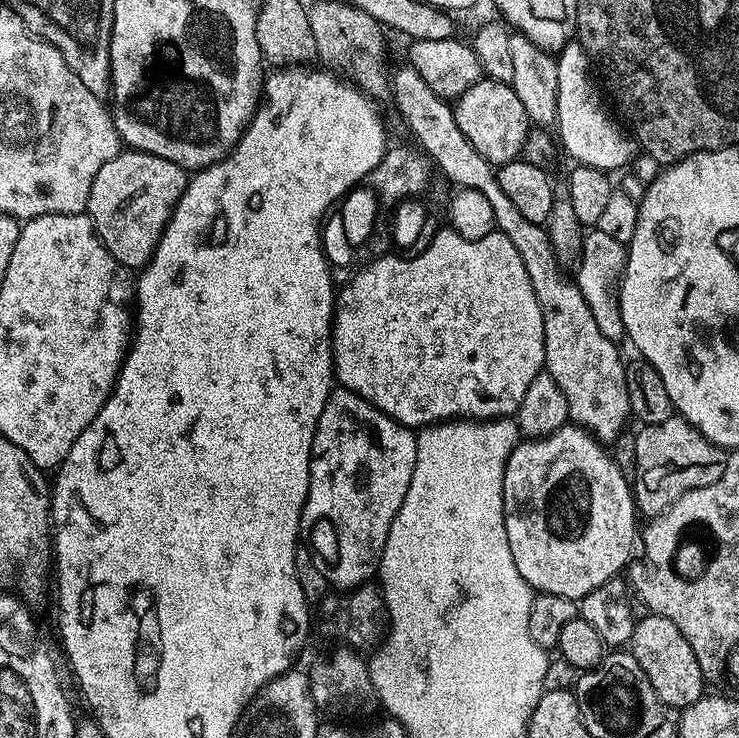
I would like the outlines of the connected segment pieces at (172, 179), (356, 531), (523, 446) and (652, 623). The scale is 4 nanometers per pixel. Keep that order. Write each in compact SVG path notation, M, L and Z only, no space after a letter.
M121 150L117 156L110 158L102 170L94 178L94 186L90 186L90 198L86 215L92 219L92 225L96 228L101 242L128 268L133 270L143 269L144 265L152 259L154 250L160 241L160 235L172 217L176 209L176 203L182 198L184 187L188 185L190 176L183 168L179 168L174 162L166 158L158 158L149 152L137 152L135 150Z
M333 387L331 394L326 398L326 404L322 406L322 414L316 423L314 438L312 439L312 457L310 458L310 486L308 487L308 497L304 503L304 515L306 518L315 518L321 514L332 516L336 520L336 528L340 528L340 568L336 568L334 578L330 581L331 587L351 590L369 583L368 580L377 575L380 567L380 555L386 546L386 538L390 530L390 522L396 516L396 511L400 509L402 498L410 486L410 474L414 474L414 462L416 461L416 432L404 424L399 424L394 418L390 418L382 410L378 410L370 402L366 402L356 392L351 392L349 388Z
M569 422L554 430L554 434L517 443L506 462L506 542L510 542L510 554L514 554L518 574L522 574L522 578L537 593L558 594L578 602L606 581L619 577L633 555L632 539L638 536L634 492L629 477L624 476L615 459L603 451L607 452L584 428L577 428Z
M644 614L641 620L639 617L632 625L630 651L634 658L638 658L638 666L642 666L642 674L646 674L646 678L650 678L650 686L654 686L654 694L658 694L658 698L662 698L662 702L666 702L666 706L683 710L706 695L706 688L704 688L706 681L702 674L702 666L698 666L698 658L694 658L694 650L690 647L690 642L686 642L682 630L678 630L678 626L674 626L674 622L670 622L670 618L651 614Z

